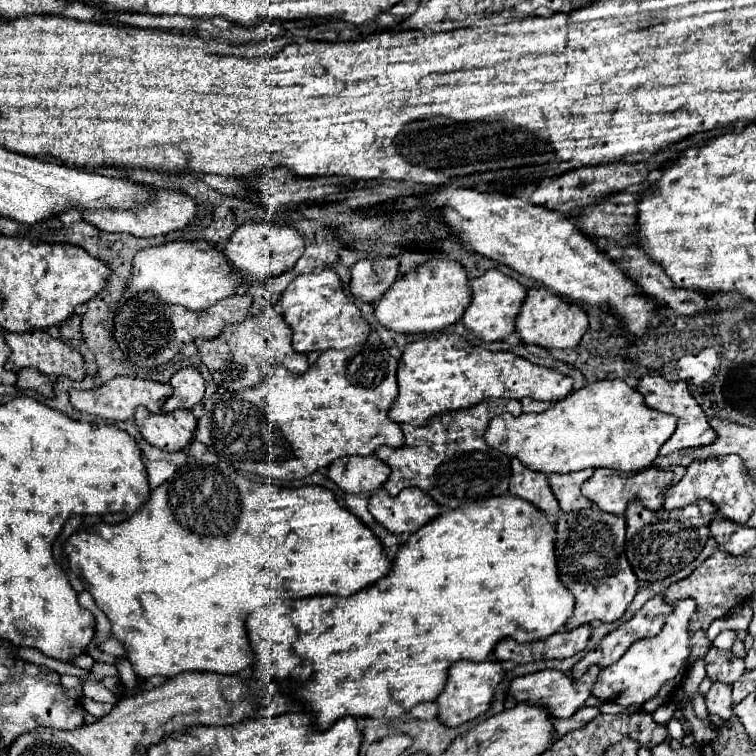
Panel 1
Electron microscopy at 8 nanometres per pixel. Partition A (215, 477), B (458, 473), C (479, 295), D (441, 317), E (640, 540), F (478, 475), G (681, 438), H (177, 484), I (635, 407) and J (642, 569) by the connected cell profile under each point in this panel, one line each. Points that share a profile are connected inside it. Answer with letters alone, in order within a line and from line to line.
A H
B F
C
D
E J
G
I

